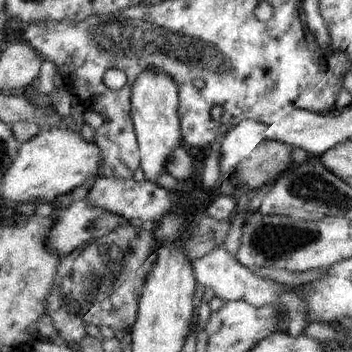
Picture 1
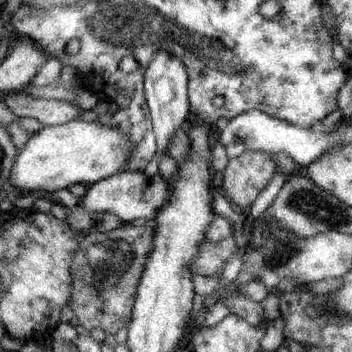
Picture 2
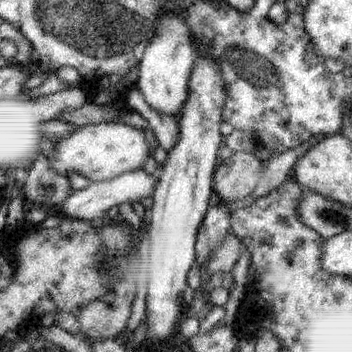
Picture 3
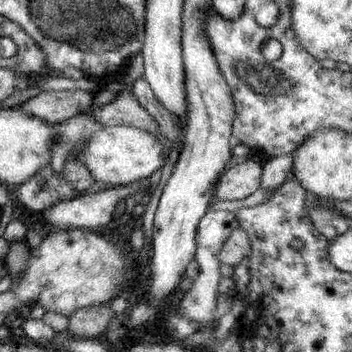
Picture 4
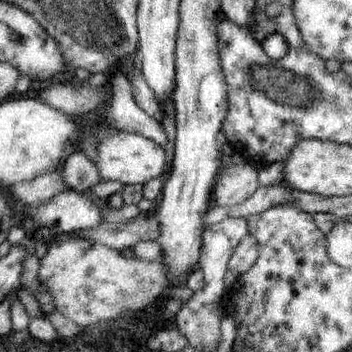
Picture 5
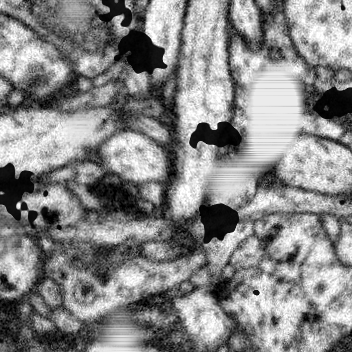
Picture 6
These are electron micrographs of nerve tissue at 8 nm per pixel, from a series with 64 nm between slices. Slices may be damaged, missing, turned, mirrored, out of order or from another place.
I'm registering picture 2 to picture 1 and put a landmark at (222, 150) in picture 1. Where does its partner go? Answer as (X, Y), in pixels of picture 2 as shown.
(224, 137)

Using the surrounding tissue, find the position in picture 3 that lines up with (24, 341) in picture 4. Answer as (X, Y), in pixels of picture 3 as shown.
(35, 343)

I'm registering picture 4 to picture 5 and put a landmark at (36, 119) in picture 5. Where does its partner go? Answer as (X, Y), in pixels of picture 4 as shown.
(30, 128)

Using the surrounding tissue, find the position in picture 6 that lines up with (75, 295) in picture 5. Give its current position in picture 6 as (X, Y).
(77, 292)

